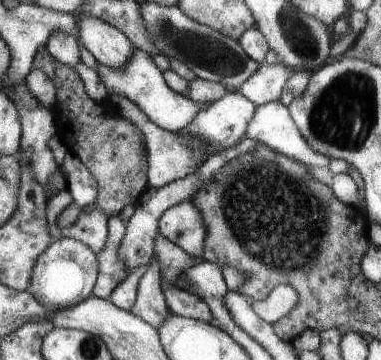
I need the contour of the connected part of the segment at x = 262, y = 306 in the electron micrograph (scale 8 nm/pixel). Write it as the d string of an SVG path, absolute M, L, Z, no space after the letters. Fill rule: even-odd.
M282 284L277 285L267 295L267 299L251 301L251 307L258 317L272 325L297 305L297 299L299 299L299 291L291 285Z

